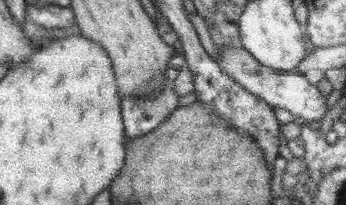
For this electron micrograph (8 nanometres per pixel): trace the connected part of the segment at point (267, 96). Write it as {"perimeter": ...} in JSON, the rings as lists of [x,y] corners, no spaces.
{"perimeter":[[[219,47],[217,52],[218,56],[214,61],[220,66],[222,73],[272,108],[286,109],[305,123],[320,121],[330,108],[326,106],[326,97],[320,94],[316,85],[310,84],[303,74],[296,75],[296,71],[278,72],[268,68],[256,61],[256,58],[242,47]]]}

